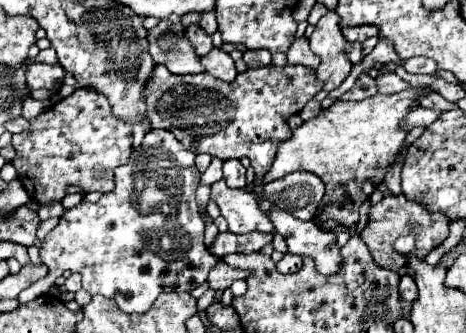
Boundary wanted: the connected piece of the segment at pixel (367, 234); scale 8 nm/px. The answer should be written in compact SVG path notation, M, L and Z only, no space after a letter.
M385 192L383 198L371 206L369 212L369 224L365 226L365 230L361 232L361 240L367 244L373 260L383 266L383 268L391 268L395 272L399 272L405 264L407 264L407 256L397 252L393 248L395 240L399 236L405 236L409 232L415 234L415 248L411 252L411 256L417 258L425 258L435 246L439 246L447 236L449 236L449 220L447 216L443 216L441 212L429 212L427 208L423 208L423 204L419 200L409 200L403 194L391 194Z

